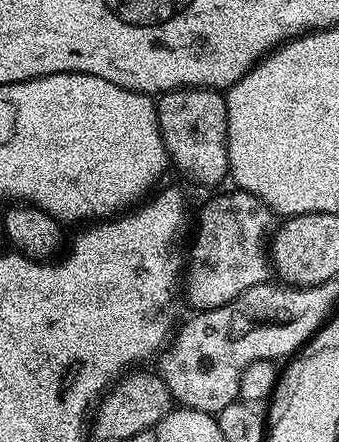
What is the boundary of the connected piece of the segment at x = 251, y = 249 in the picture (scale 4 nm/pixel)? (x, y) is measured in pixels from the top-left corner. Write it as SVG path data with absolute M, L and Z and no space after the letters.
M229 188L226 194L213 198L201 210L201 223L197 226L197 239L193 242L193 255L188 255L187 269L183 274L183 298L190 302L194 311L214 310L247 292L247 288L255 288L260 282L268 282L271 278L271 259L267 243L275 226L275 215L259 196L251 196L251 192Z

